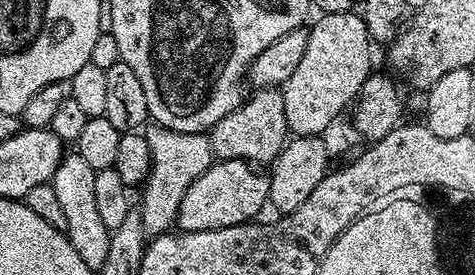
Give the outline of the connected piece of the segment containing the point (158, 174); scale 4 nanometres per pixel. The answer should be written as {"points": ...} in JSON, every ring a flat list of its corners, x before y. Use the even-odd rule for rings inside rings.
{"points":[[150,122,145,125,144,135,150,151,150,177,141,189,140,211,147,237,153,238,164,236,175,227,184,194,188,194,192,182,215,163,216,157,205,132,177,132]]}

